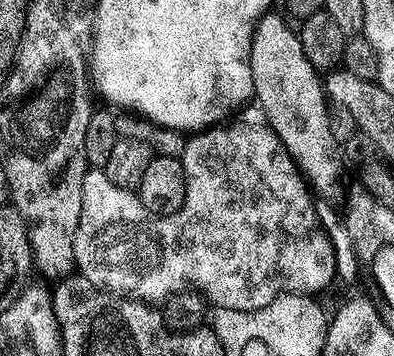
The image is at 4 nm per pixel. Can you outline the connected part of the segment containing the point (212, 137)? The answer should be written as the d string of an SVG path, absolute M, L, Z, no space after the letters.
M259 122L259 124L242 124L239 126L239 128L232 129L231 132L218 131L222 130L203 130L197 133L196 140L198 140L198 152L192 153L193 151L191 151L184 160L186 166L186 204L174 216L152 216L149 214L144 214L142 200L138 196L137 192L129 192L120 186L116 186L116 182L112 182L112 178L108 178L105 171L87 170L87 172L84 174L84 198L82 199L82 209L80 210L80 226L76 226L76 242L74 243L74 263L80 275L82 275L84 278L88 278L88 282L92 282L95 288L101 288L115 296L129 298L132 300L140 300L151 306L157 305L159 303L157 300L163 300L163 302L166 302L183 292L193 290L205 296L211 305L217 306L218 308L227 308L228 310L240 310L241 312L255 312L256 310L260 310L261 308L268 306L276 298L280 298L281 296L315 294L314 292L320 291L321 288L328 287L330 283L335 283L336 273L334 271L334 251L332 250L330 236L327 235L326 229L322 227L322 223L320 223L318 220L318 209L316 207L315 200L313 201L310 198L310 194L306 190L305 184L302 182L301 178L298 177L298 174L300 175L299 167L296 165L289 153L286 152L286 148L283 147L283 145L279 142L275 133L262 122Z

